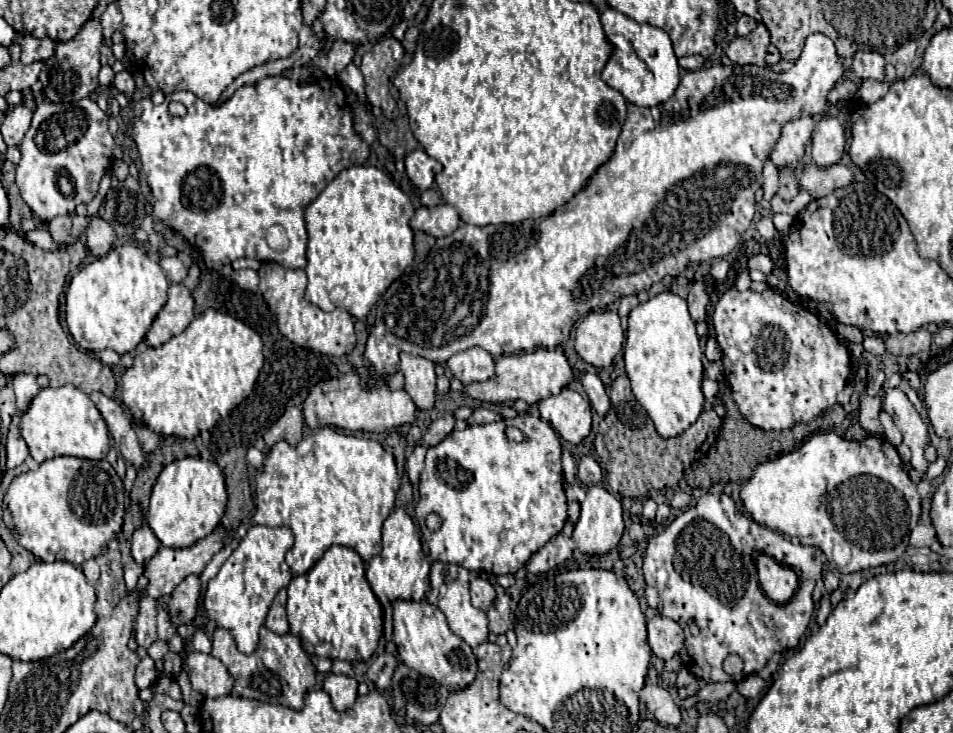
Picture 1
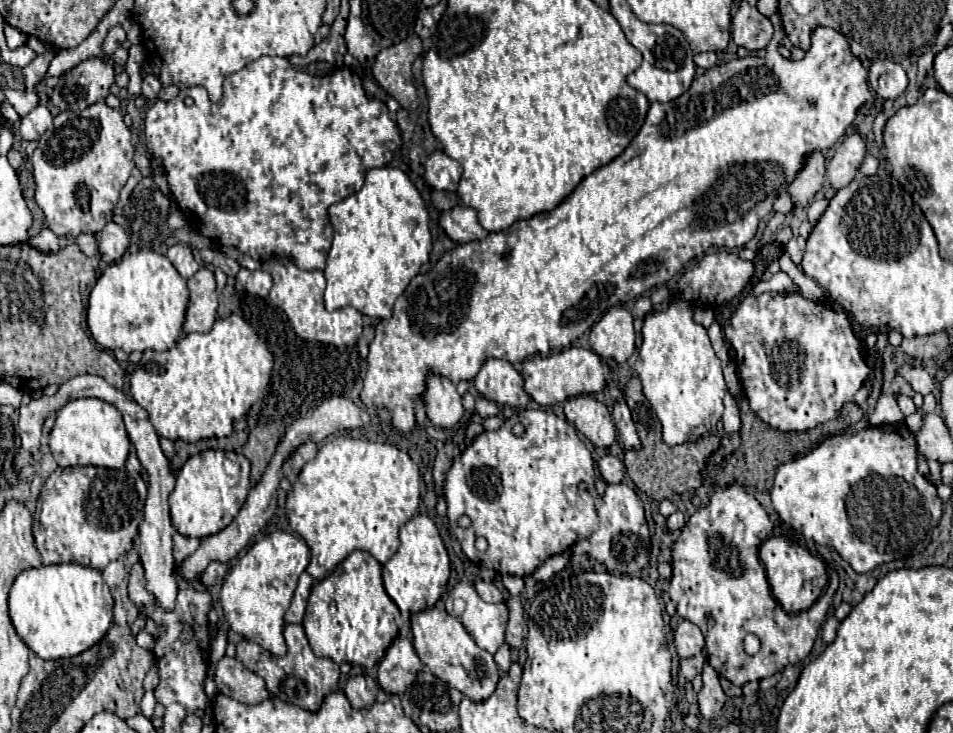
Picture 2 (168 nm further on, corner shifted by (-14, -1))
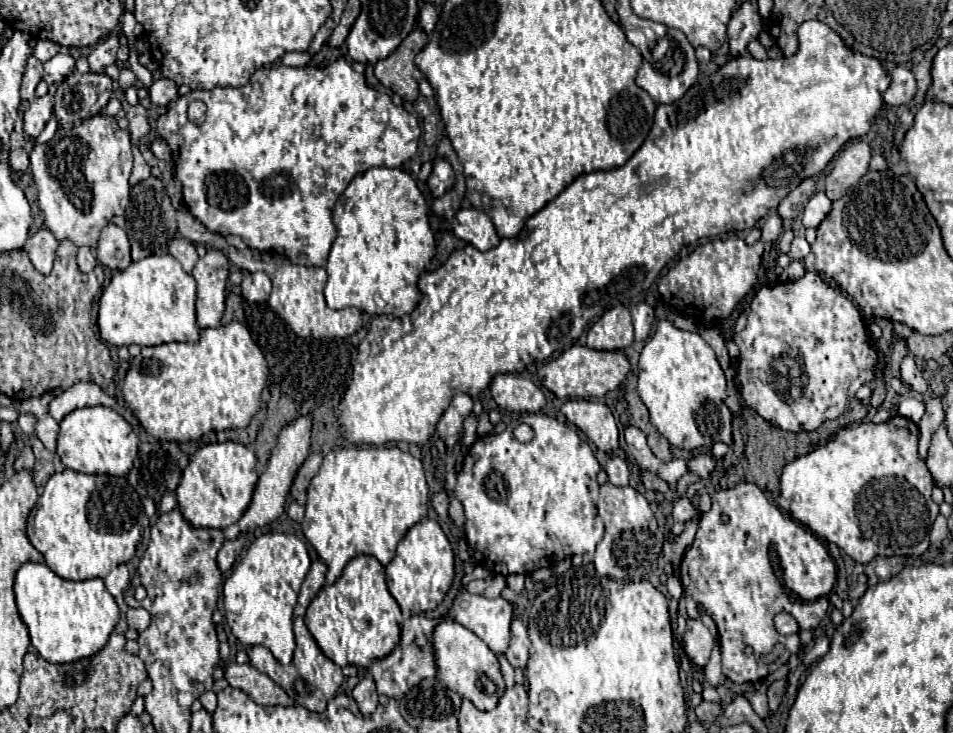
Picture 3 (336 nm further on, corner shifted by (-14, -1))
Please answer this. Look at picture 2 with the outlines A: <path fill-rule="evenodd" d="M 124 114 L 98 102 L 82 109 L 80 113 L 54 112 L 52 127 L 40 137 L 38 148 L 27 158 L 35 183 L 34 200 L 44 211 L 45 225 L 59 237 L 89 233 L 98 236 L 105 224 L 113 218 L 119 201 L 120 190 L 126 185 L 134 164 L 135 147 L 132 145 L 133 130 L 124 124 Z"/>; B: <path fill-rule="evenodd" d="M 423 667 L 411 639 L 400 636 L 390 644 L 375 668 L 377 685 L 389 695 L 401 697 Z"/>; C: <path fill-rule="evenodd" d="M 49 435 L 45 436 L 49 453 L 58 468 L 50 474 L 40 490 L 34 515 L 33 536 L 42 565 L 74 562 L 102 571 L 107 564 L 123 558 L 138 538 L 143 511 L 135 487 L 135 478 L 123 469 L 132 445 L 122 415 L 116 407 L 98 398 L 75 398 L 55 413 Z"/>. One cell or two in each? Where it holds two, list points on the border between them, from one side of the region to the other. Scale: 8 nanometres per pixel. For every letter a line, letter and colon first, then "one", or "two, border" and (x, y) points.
A: one
B: one
C: two, border (59, 467), (91, 464), (122, 469)

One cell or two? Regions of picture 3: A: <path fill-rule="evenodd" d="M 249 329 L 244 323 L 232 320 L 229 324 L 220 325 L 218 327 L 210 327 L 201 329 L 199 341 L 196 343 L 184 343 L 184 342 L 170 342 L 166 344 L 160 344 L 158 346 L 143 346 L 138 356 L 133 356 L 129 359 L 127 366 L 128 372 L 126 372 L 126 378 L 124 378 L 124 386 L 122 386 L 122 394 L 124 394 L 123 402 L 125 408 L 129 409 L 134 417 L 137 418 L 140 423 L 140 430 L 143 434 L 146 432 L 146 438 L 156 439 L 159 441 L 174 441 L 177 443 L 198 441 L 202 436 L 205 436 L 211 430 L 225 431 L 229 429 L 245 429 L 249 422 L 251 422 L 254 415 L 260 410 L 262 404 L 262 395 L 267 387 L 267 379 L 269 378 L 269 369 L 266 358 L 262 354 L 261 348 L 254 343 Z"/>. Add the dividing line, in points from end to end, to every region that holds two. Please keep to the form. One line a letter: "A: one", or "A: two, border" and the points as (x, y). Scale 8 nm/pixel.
A: one

